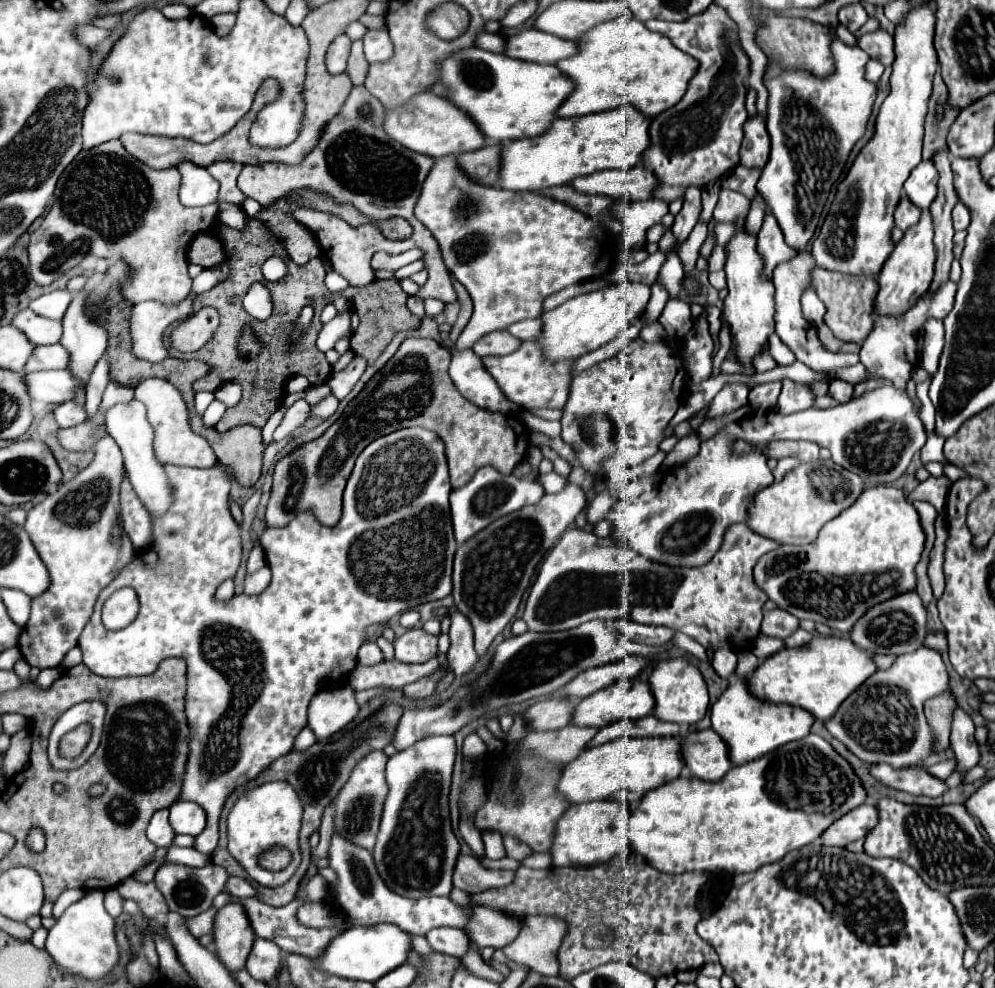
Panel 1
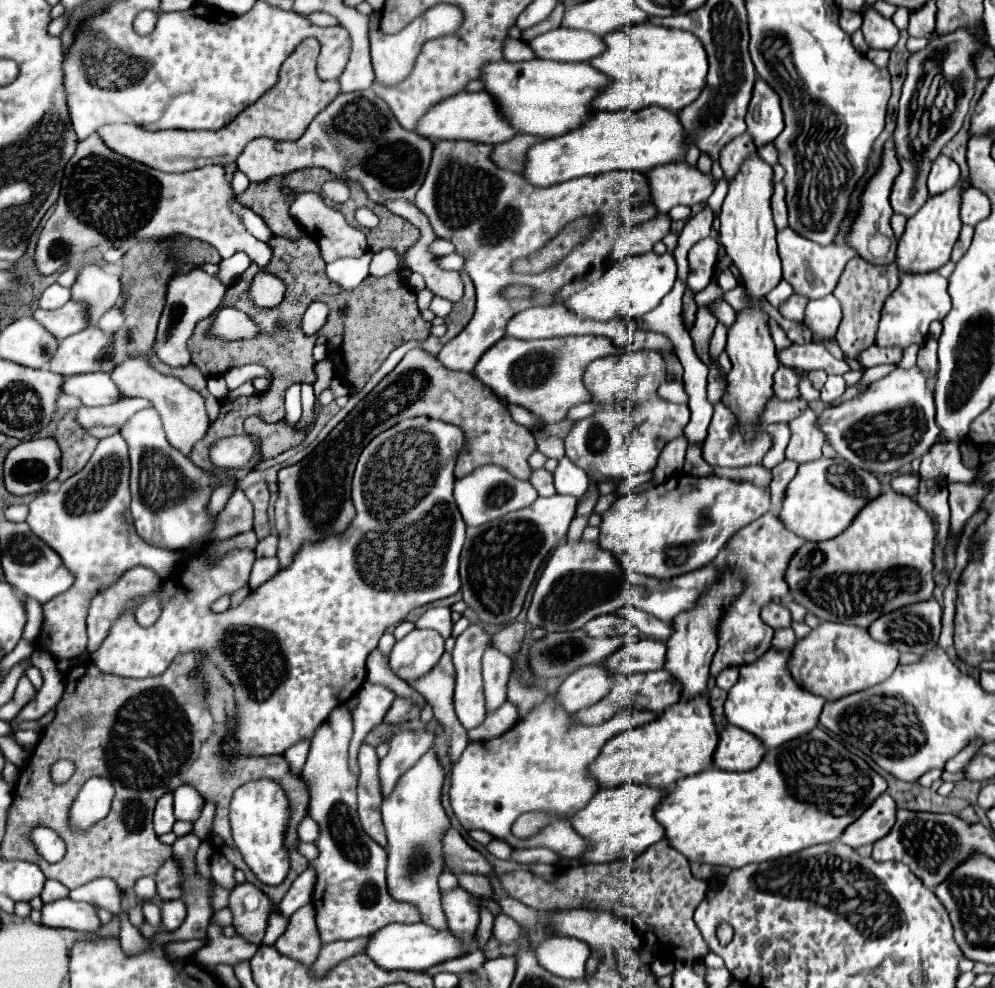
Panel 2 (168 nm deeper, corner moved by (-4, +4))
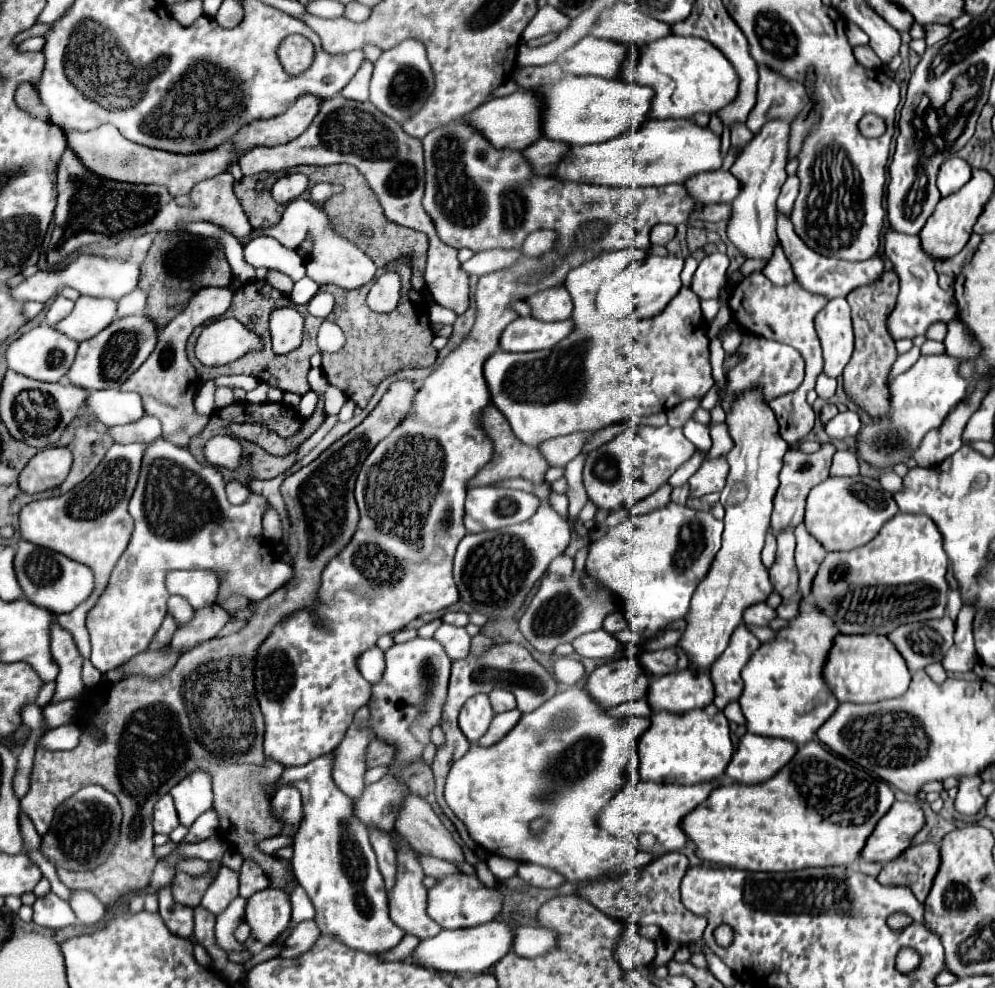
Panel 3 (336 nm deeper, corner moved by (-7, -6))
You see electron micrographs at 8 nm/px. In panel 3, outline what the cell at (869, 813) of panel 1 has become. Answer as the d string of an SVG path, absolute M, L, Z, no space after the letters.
M924 798L916 802L894 802L892 810L878 822L874 834L870 834L862 850L862 860L884 864L898 858L926 824L922 806Z

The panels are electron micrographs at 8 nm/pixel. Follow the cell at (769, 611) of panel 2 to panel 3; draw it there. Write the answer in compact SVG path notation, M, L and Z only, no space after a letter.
M758 602L754 606L750 606L750 610L746 610L746 614L742 616L746 624L756 624L756 626L768 626L768 622L776 616L774 608L766 606L764 602Z

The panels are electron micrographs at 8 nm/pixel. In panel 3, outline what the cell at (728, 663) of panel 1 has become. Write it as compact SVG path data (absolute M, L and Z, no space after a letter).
M738 702L728 704L728 706L726 706L726 710L724 710L724 714L726 714L726 718L728 718L730 722L736 722L738 726L744 726L744 718L742 718L742 710L740 710Z

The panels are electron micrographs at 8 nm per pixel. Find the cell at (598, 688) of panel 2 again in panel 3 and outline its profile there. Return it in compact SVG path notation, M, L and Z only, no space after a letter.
M636 658L608 662L596 668L586 682L586 690L602 708L646 698L646 686L650 686L650 678L642 674L642 666L638 666Z

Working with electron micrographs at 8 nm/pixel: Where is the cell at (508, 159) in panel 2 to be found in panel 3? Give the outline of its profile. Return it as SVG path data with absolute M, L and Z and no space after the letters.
M542 136L538 142L534 142L534 146L528 146L522 154L532 164L534 172L538 176L552 176L556 166L558 166L558 162L564 158L564 154L568 150L570 150L568 144L548 140L548 138Z

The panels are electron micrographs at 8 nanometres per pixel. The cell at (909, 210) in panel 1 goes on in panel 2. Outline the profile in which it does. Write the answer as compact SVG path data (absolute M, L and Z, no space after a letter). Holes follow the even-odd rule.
M961 28L953 34L935 38L921 52L911 54L909 58L909 72L899 100L899 120L893 132L901 172L895 178L891 192L893 210L897 214L903 214L905 218L915 216L927 202L929 194L925 182L931 164L941 154L941 148L959 132L969 112L969 100L977 82L973 70L973 54L979 48L979 40L971 32ZM911 118L917 124L911 124Z

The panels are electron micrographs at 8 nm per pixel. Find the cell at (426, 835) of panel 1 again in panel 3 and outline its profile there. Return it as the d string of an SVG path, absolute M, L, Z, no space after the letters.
M398 836L398 842L400 842L400 850L398 850L398 876L396 876L396 886L394 886L392 894L390 894L390 918L406 934L416 936L418 940L426 940L426 938L432 938L434 934L438 934L442 928L434 920L430 920L426 916L426 892L428 890L422 884L422 880L424 880L422 866L414 858L414 854L412 854L410 846L406 844L406 840L402 840Z

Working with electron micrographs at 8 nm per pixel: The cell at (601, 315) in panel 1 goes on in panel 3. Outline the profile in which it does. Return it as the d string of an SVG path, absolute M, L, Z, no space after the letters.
M676 254L668 256L646 256L644 260L632 262L628 268L618 272L614 278L606 280L596 298L596 308L606 316L636 316L636 318L652 318L660 314L666 304L678 294L680 290L680 272L684 268L684 258Z

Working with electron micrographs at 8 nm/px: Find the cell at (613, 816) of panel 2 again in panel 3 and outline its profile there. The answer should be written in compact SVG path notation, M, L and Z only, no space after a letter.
M716 780L700 784L666 784L666 782L626 784L602 810L598 824L610 834L630 840L638 850L642 850L640 846L642 834L652 834L654 844L648 848L648 852L654 852L656 856L664 852L674 852L684 848L684 844L688 842L688 836L680 828L682 820L690 814L690 810L700 806L716 786L718 786Z

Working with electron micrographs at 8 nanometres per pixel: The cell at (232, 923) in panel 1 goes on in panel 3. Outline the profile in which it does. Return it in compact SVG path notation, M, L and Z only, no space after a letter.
M260 890L246 904L246 922L264 946L270 944L290 922L292 904L284 890Z

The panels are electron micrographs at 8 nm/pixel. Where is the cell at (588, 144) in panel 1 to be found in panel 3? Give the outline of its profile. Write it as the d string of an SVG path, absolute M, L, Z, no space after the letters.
M648 120L638 130L630 130L614 140L588 146L572 146L570 152L558 164L554 176L570 182L588 182L604 186L666 186L680 184L688 178L722 168L722 150L720 136L714 134L708 126L698 126L694 120Z

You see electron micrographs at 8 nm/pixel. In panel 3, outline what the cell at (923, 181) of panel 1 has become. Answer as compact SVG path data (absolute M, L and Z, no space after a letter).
M958 156L946 160L942 166L940 166L940 172L938 172L938 190L942 196L948 196L956 190L960 190L968 180L970 180L970 164Z

